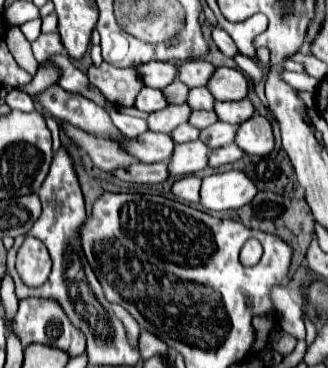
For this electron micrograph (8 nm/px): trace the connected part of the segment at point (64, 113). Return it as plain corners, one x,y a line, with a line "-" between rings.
52,86
46,92
36,96
44,110
50,112
56,120
70,122
72,126
78,126
80,130
86,130
88,134
102,136
114,142
124,142
124,136
118,132
118,128
112,124
108,112
88,98
80,94
72,94
62,90
60,86

